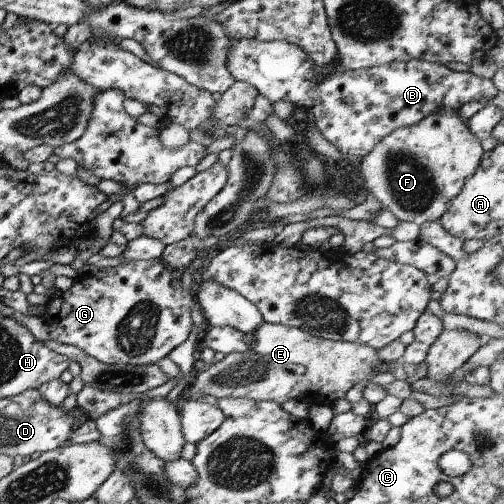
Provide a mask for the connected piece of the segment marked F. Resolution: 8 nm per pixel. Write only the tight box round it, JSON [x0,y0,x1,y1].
[356,109,484,227]

